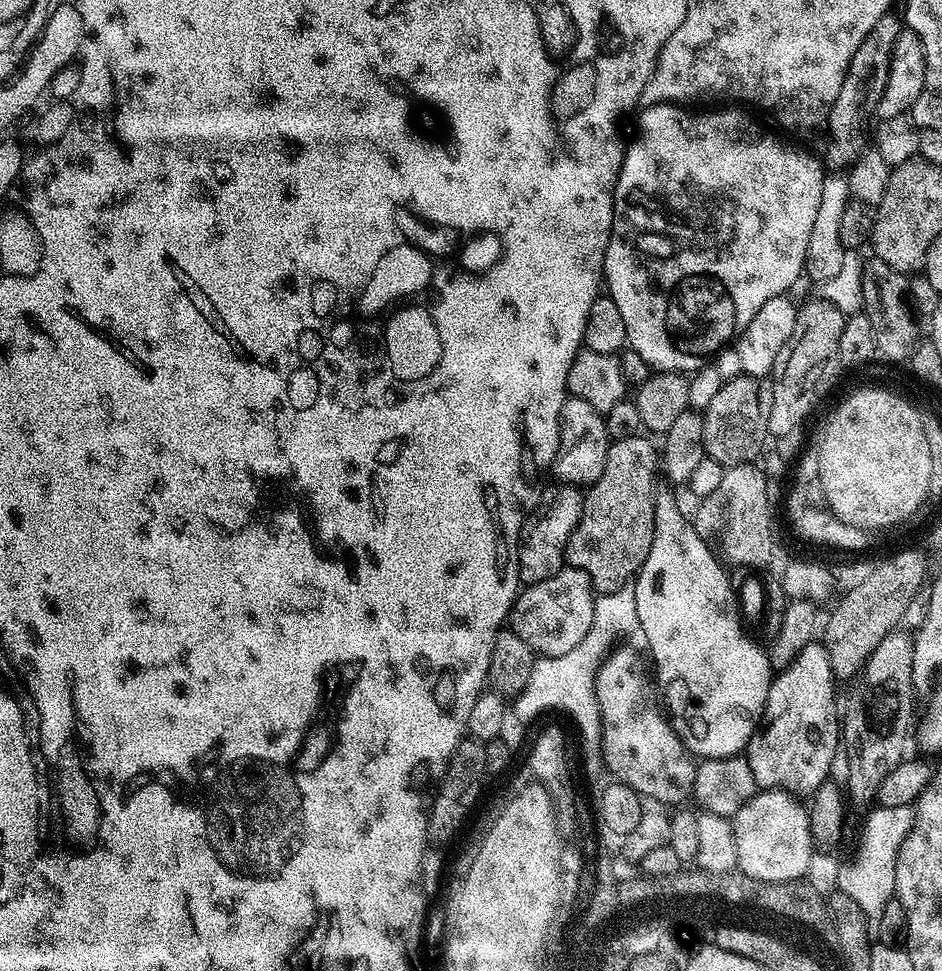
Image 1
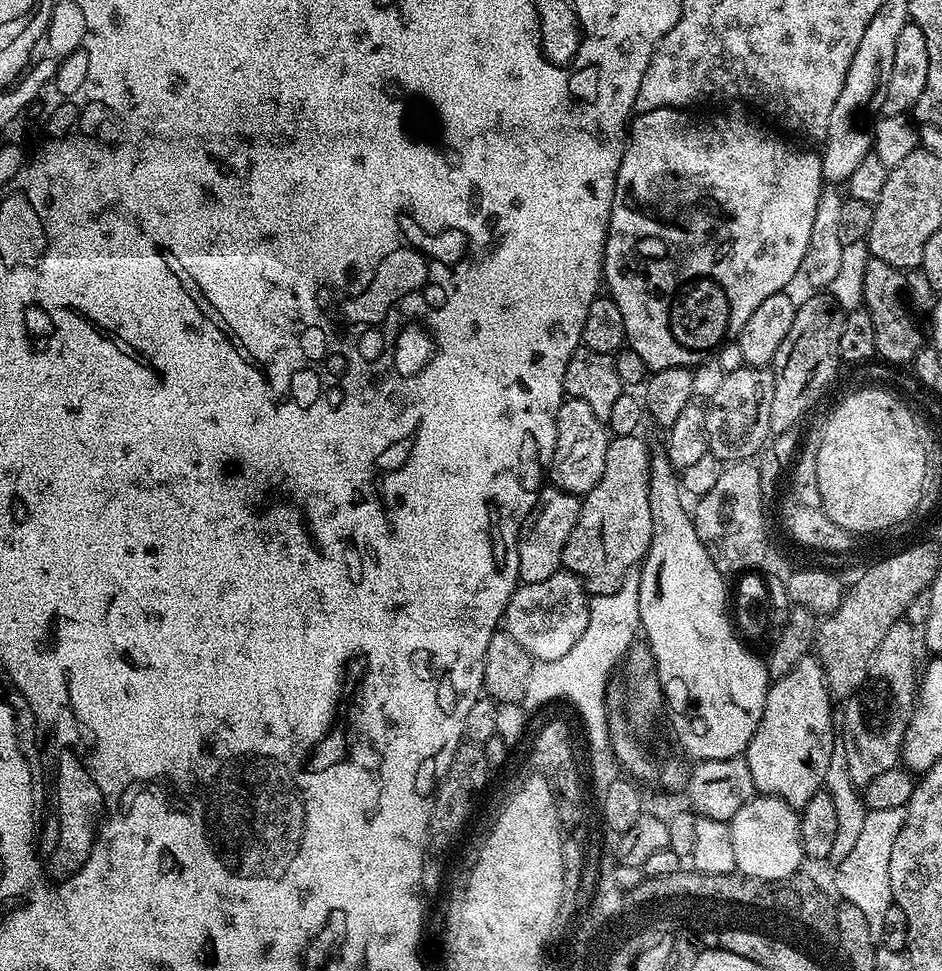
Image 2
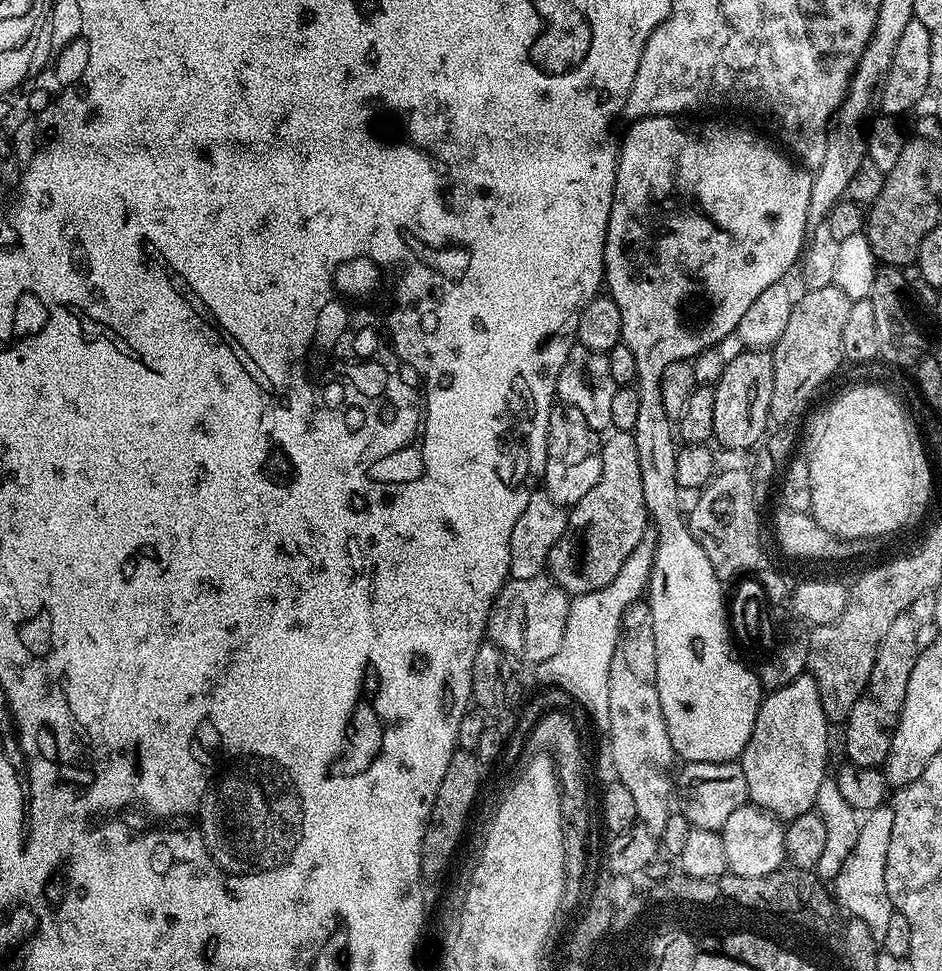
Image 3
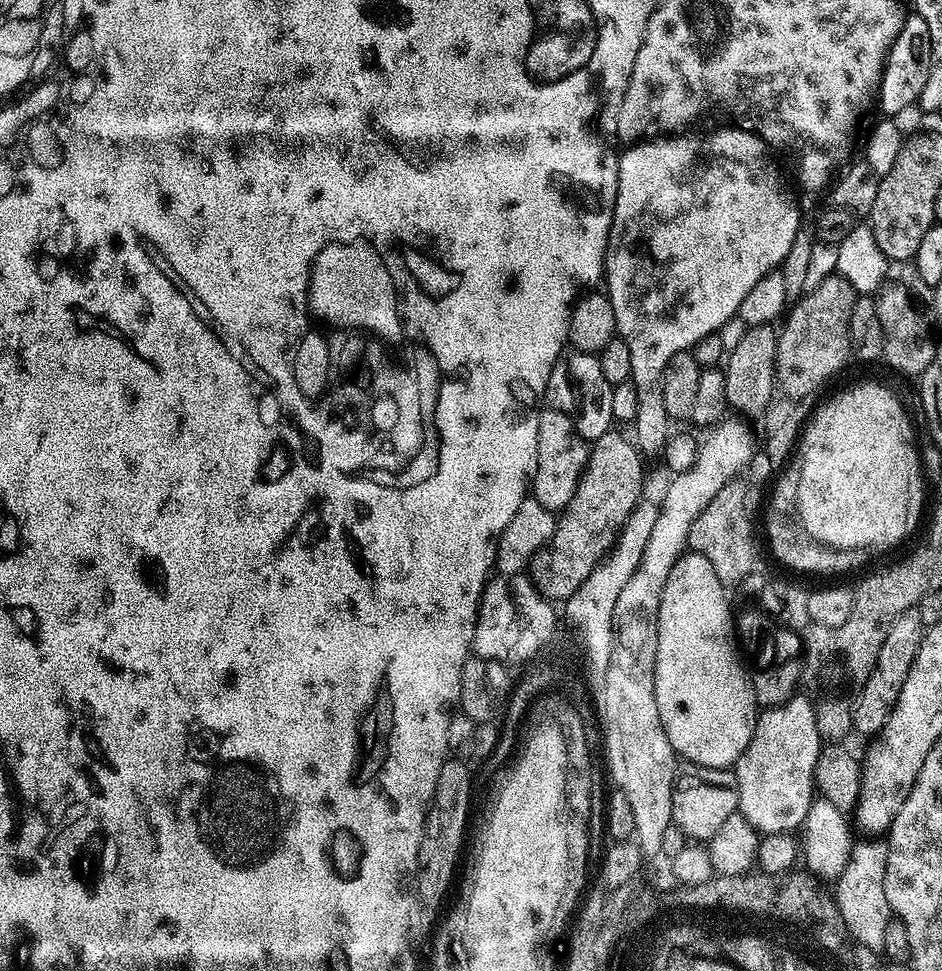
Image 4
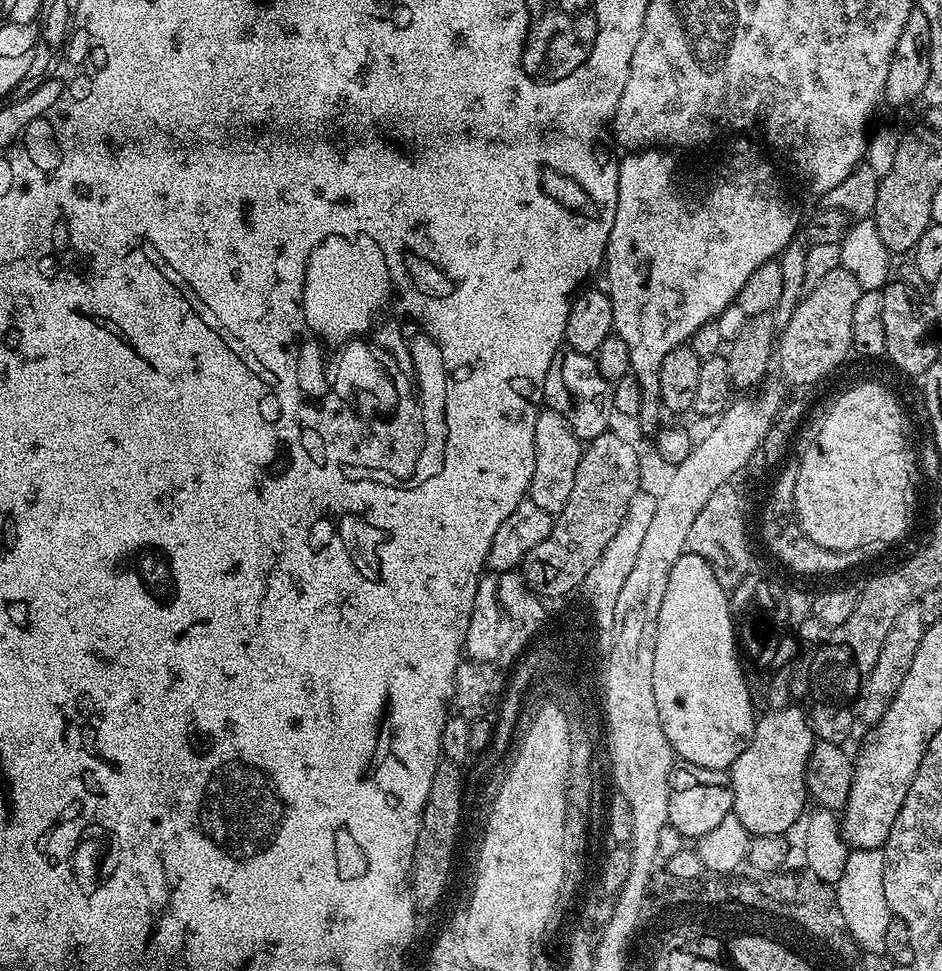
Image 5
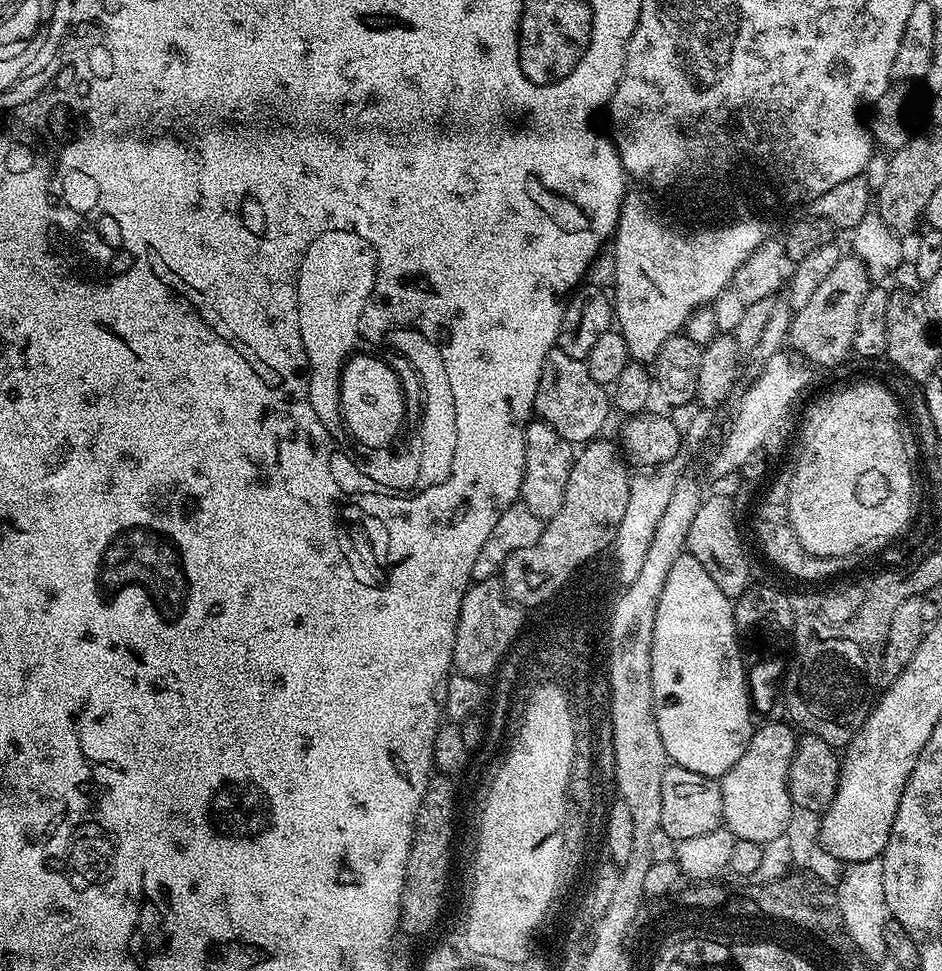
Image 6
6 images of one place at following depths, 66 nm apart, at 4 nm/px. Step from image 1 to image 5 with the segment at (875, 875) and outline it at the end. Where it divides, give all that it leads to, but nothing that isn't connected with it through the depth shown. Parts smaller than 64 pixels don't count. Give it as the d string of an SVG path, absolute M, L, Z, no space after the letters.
M851 849L846 860L842 878L835 885L836 901L842 916L846 920L852 940L861 951L869 955L883 955L886 942L886 929L892 919L889 903L886 902L883 875L885 873L885 856L883 849Z

